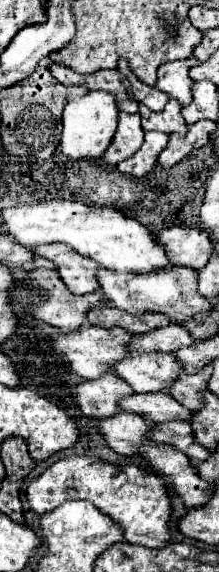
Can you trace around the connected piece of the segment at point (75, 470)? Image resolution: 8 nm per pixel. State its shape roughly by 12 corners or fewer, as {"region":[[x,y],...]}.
{"region":[[64,457],[28,483],[38,515],[94,503],[124,541],[170,543],[166,485],[152,471]]}

